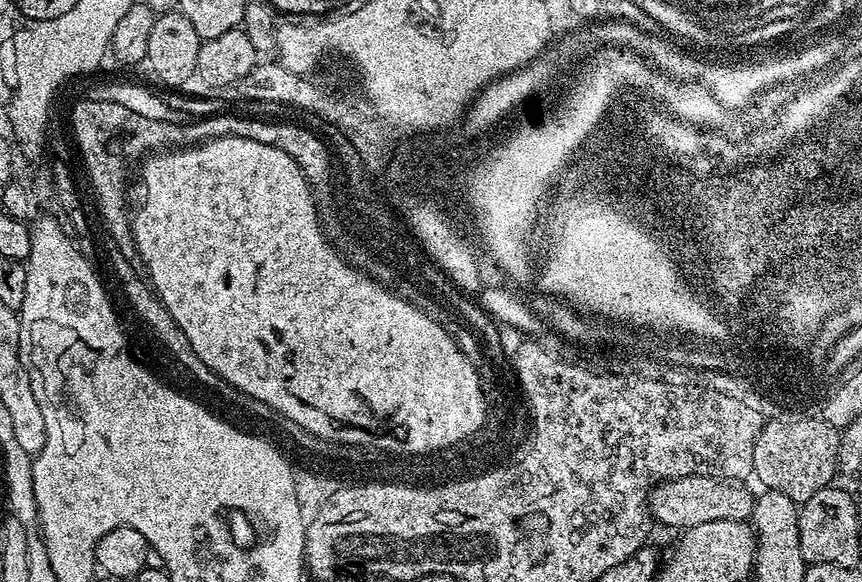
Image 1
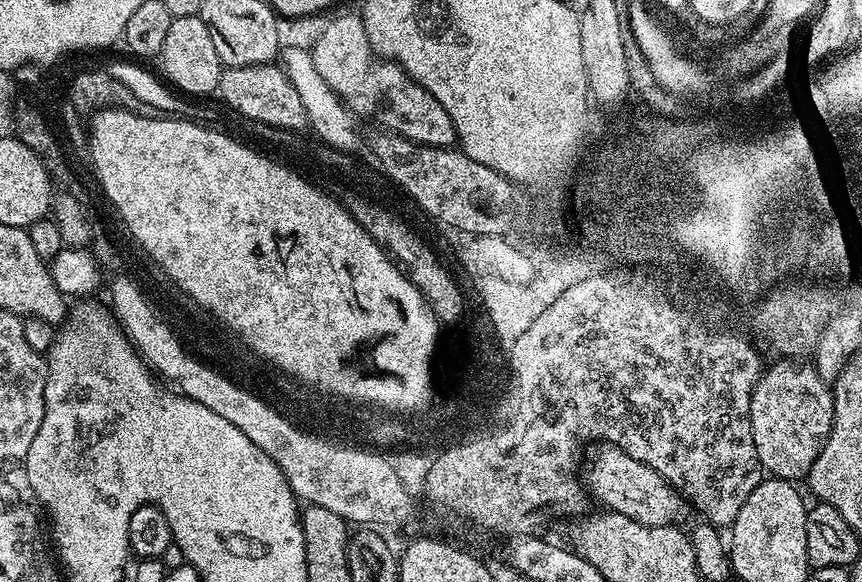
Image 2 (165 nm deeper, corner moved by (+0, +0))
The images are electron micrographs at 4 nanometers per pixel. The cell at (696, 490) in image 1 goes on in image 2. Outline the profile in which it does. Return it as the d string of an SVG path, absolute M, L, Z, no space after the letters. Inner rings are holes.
M605 443L597 448L600 449L588 468L586 488L595 499L597 496L604 503L601 505L605 509L626 514L626 518L634 518L634 522L642 522L642 526L675 525L679 521L676 519L683 514L686 500L674 485L657 474L649 464L630 458L630 454L615 444Z

